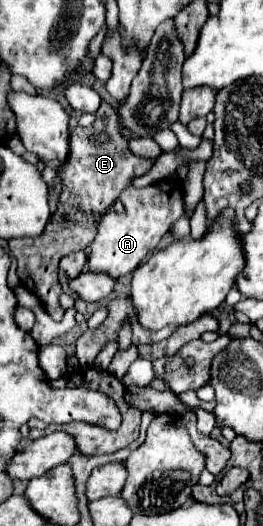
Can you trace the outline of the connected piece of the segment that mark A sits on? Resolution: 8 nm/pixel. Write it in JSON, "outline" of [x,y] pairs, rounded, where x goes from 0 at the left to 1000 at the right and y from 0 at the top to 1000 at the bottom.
{"outline":[[[616,342],[563,357],[494,354],[456,369],[456,384],[479,399],[464,407],[411,399],[373,426],[357,460],[335,468],[335,513],[403,517],[426,529],[510,517],[510,510],[532,506],[540,494],[601,468],[608,452],[646,437],[646,430],[700,411],[692,354],[677,346]]]}

